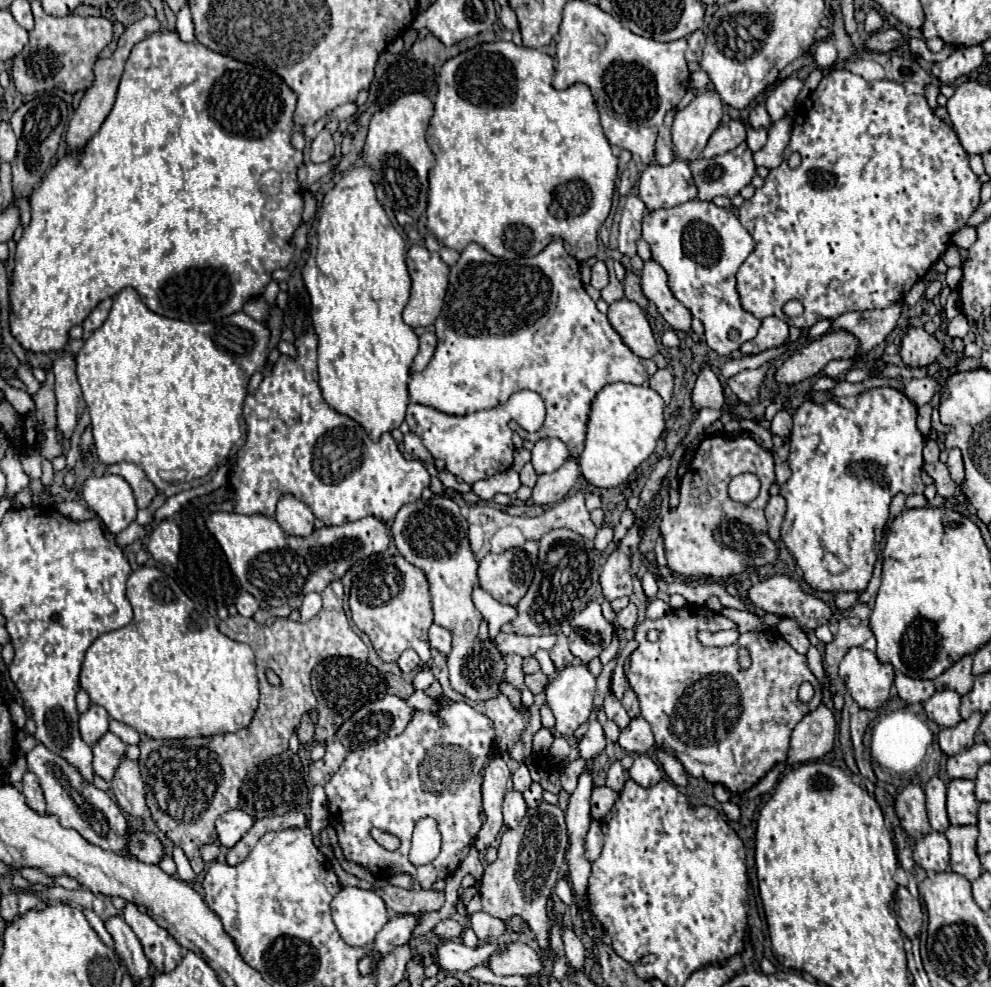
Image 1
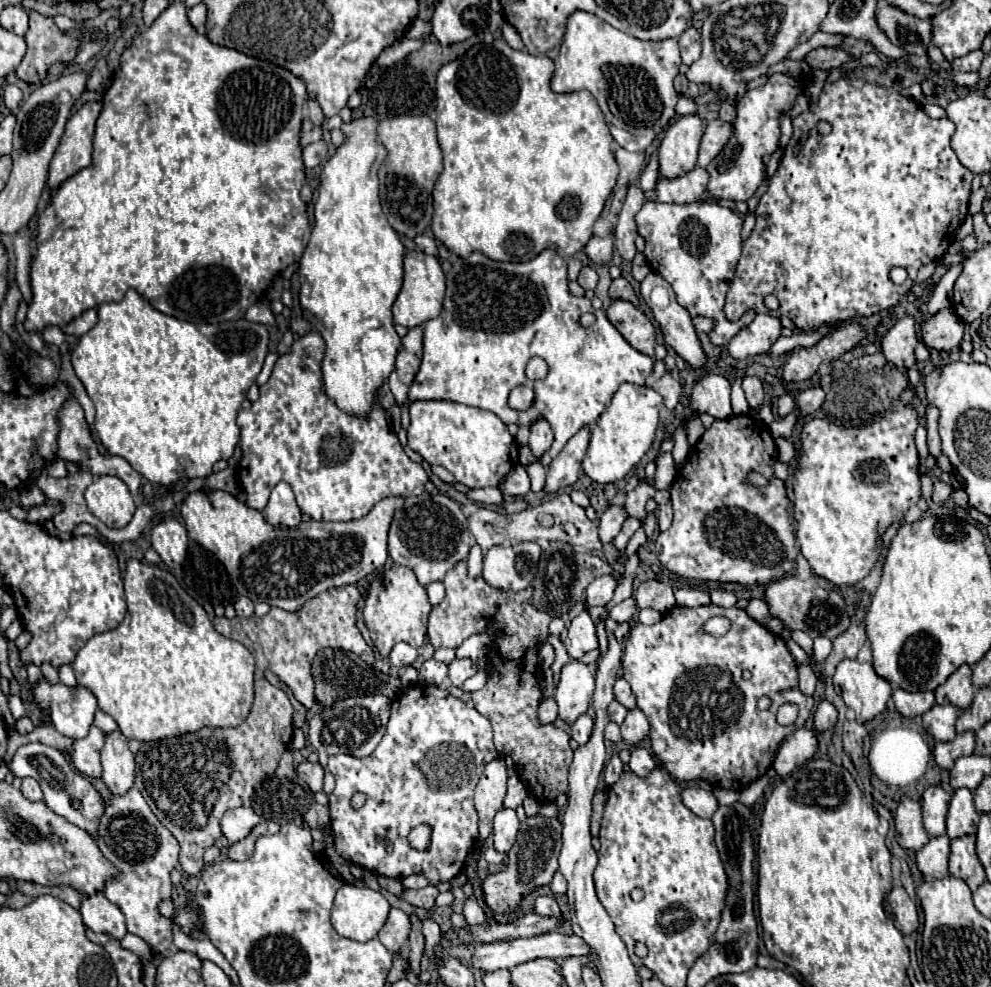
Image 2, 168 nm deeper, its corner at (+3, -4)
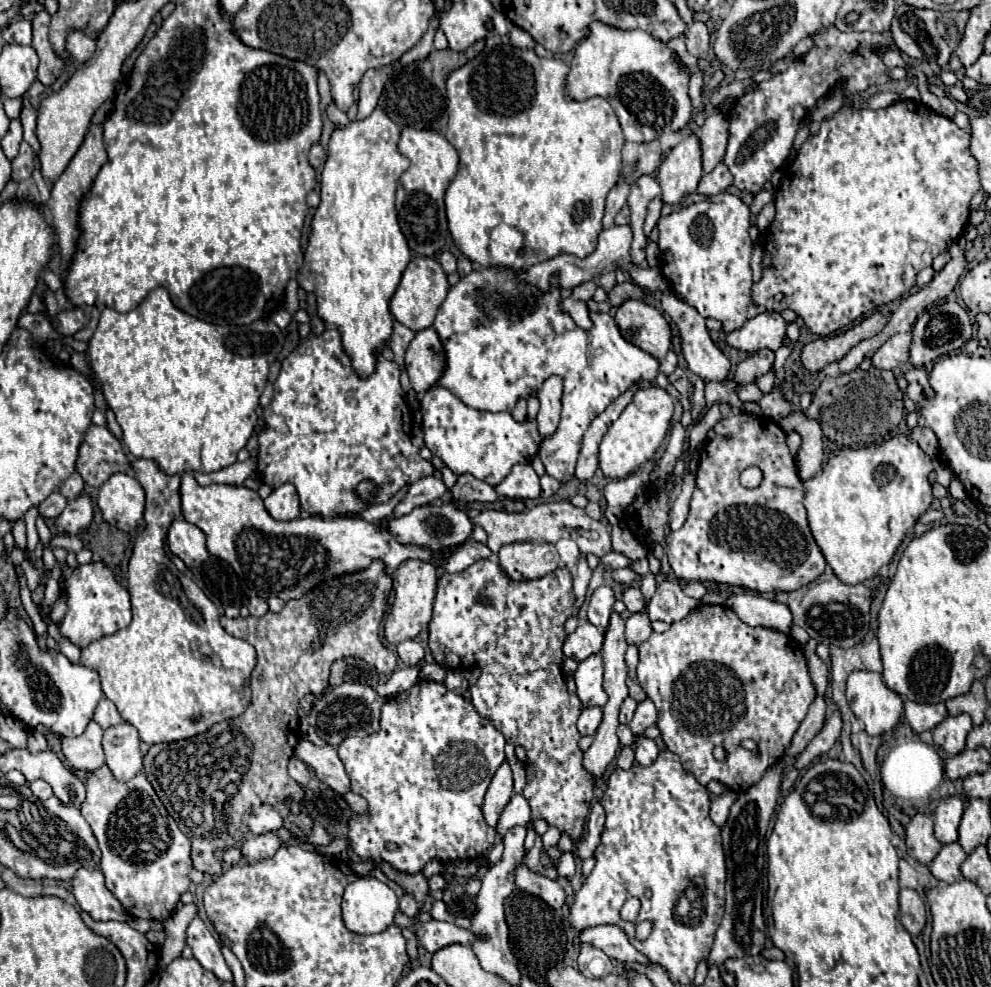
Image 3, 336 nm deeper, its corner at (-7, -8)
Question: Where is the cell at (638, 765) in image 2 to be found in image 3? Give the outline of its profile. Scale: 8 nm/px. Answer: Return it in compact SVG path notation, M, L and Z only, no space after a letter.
M635 736L635 760L643 766L653 764L655 758L659 754L659 748L655 744L655 740L647 738L647 736Z

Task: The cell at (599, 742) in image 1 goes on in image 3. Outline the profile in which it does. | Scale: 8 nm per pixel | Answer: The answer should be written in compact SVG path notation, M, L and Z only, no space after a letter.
M589 706L589 708L583 708L581 716L579 716L579 722L577 722L577 728L581 732L581 736L587 736L587 734L595 734L597 728L599 728L599 720L601 720L601 708L599 706Z

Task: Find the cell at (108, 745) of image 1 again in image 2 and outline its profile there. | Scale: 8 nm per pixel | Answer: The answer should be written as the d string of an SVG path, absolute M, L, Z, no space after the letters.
M93 726L89 736L81 738L73 744L73 748L75 748L75 752L71 756L73 766L89 778L101 778L103 770L101 770L99 754L101 754L103 744L105 744L105 734L97 726Z

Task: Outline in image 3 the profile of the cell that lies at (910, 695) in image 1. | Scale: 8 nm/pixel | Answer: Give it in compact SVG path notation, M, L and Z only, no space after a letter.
M905 700L905 716L913 732L921 734L941 724L947 718L947 708L945 704L915 704L911 700Z

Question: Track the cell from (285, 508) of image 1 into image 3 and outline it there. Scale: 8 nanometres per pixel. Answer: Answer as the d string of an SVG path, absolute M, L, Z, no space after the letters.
M285 482L277 490L273 490L263 502L265 502L267 512L271 512L271 516L275 516L275 520L299 518L299 510L301 510L299 496L295 492L295 486L289 482Z

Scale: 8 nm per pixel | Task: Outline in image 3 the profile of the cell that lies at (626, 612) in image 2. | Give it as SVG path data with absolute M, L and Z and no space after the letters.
M629 586L623 590L623 602L629 612L639 612L645 606L645 598L643 598L641 590L635 586Z

